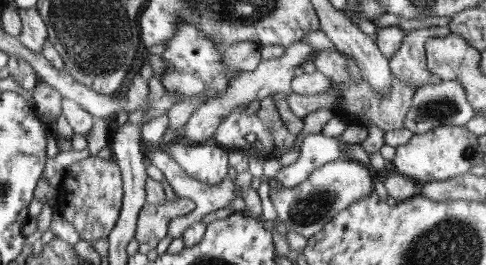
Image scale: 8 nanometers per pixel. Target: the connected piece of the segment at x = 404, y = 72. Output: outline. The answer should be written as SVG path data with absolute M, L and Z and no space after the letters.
M429 28L404 30L403 42L397 52L389 60L392 75L397 76L399 81L409 81L415 85L439 83L437 75L427 70L427 57L424 44L429 37L445 37L450 33L450 28L441 28L445 32L439 33Z

